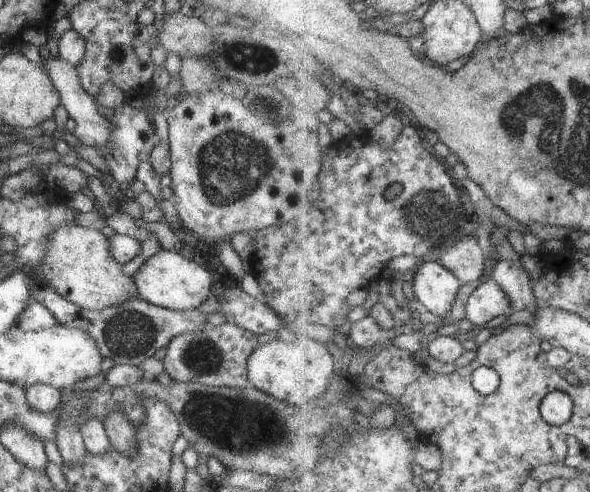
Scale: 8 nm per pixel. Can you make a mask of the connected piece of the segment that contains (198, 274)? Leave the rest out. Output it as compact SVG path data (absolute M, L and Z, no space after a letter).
M162 248L142 262L132 276L138 298L175 311L196 308L208 296L216 278L206 268L182 257L180 253Z

